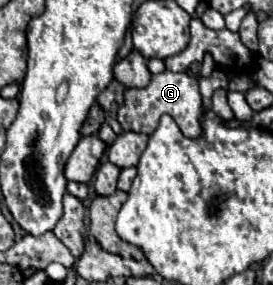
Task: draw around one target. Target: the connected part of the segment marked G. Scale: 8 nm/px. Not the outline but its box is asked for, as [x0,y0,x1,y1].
[118,70,202,138]

